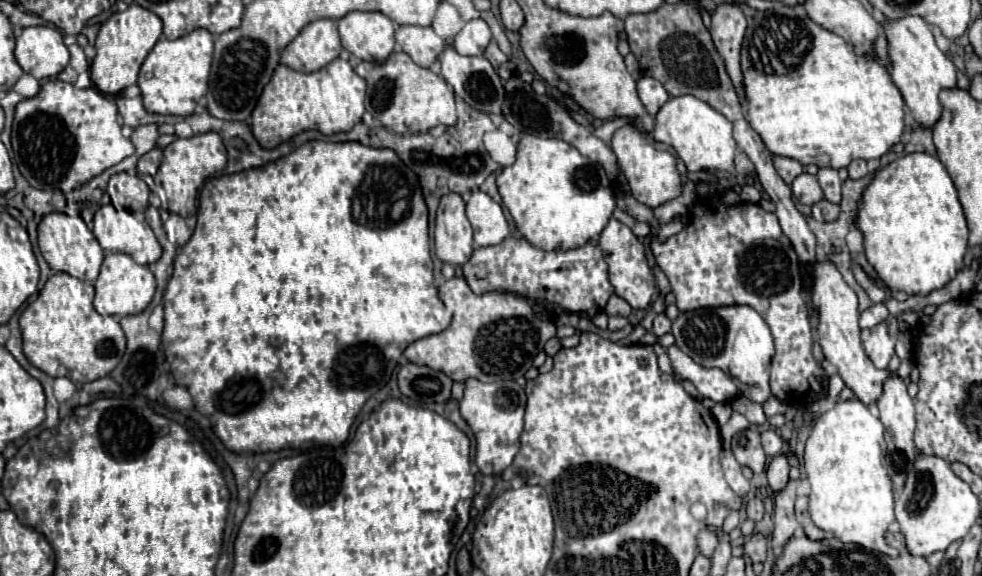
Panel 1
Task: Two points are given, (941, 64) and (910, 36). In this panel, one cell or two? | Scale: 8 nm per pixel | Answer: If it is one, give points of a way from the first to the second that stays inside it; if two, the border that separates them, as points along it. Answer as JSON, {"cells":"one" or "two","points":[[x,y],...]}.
{"cells":"one","points":[[936,52],[925,54]]}

